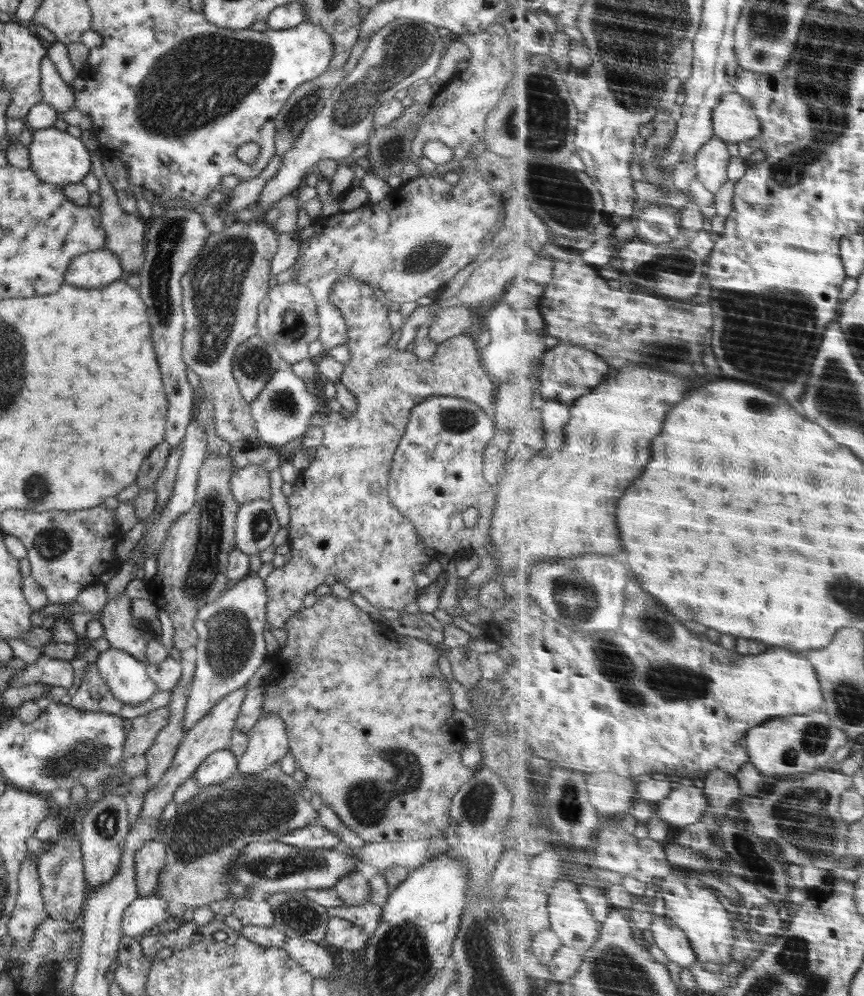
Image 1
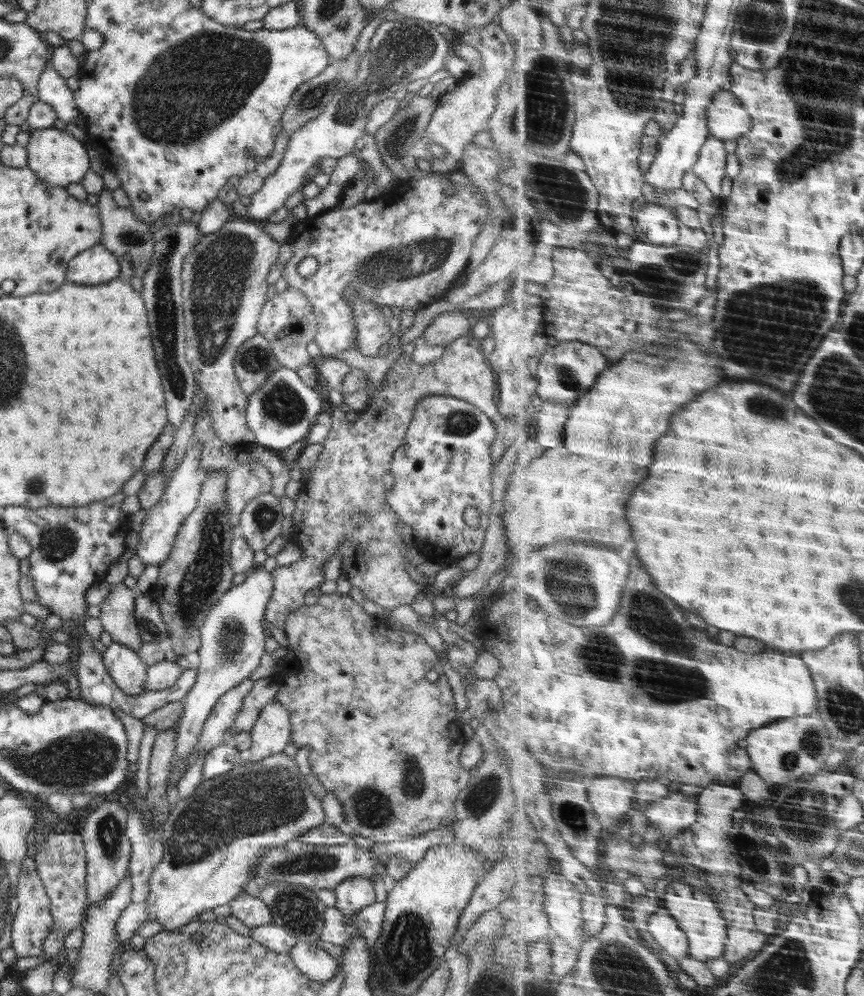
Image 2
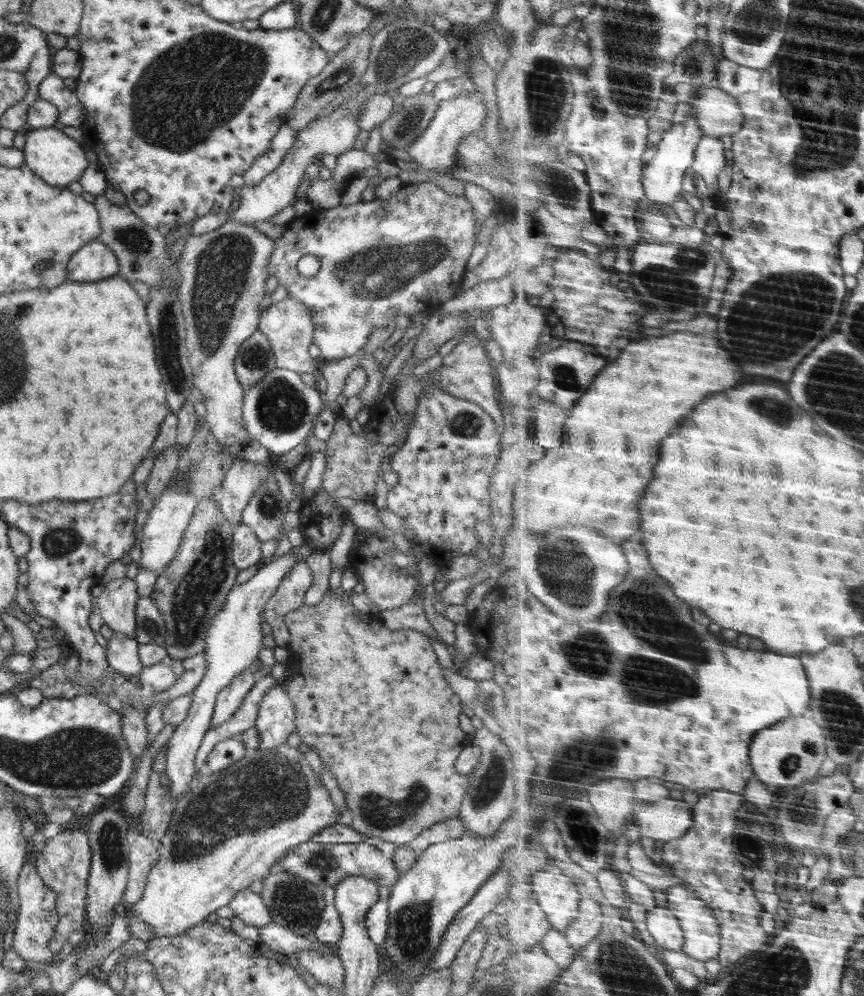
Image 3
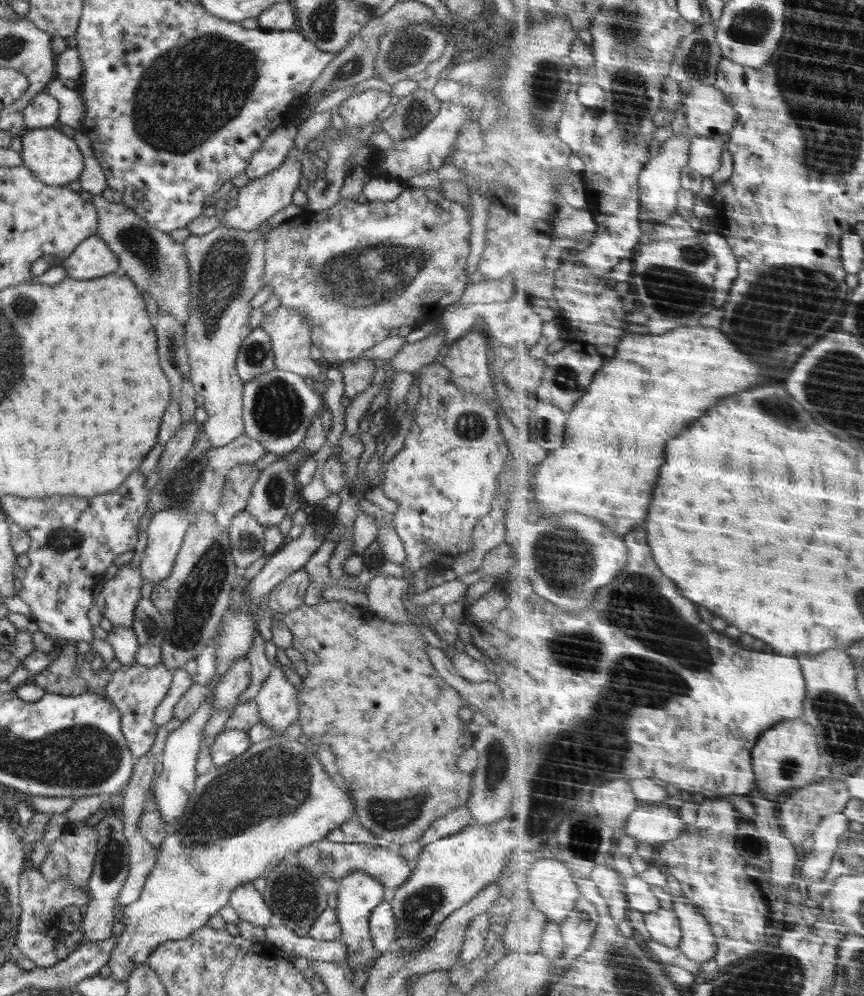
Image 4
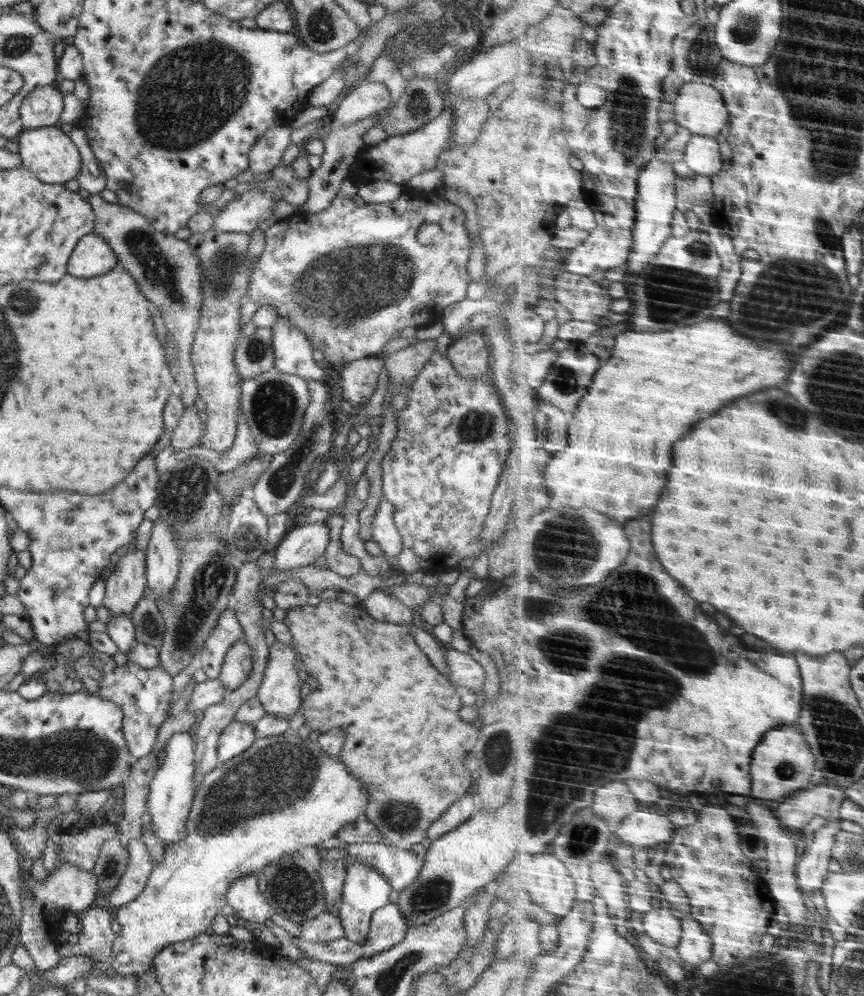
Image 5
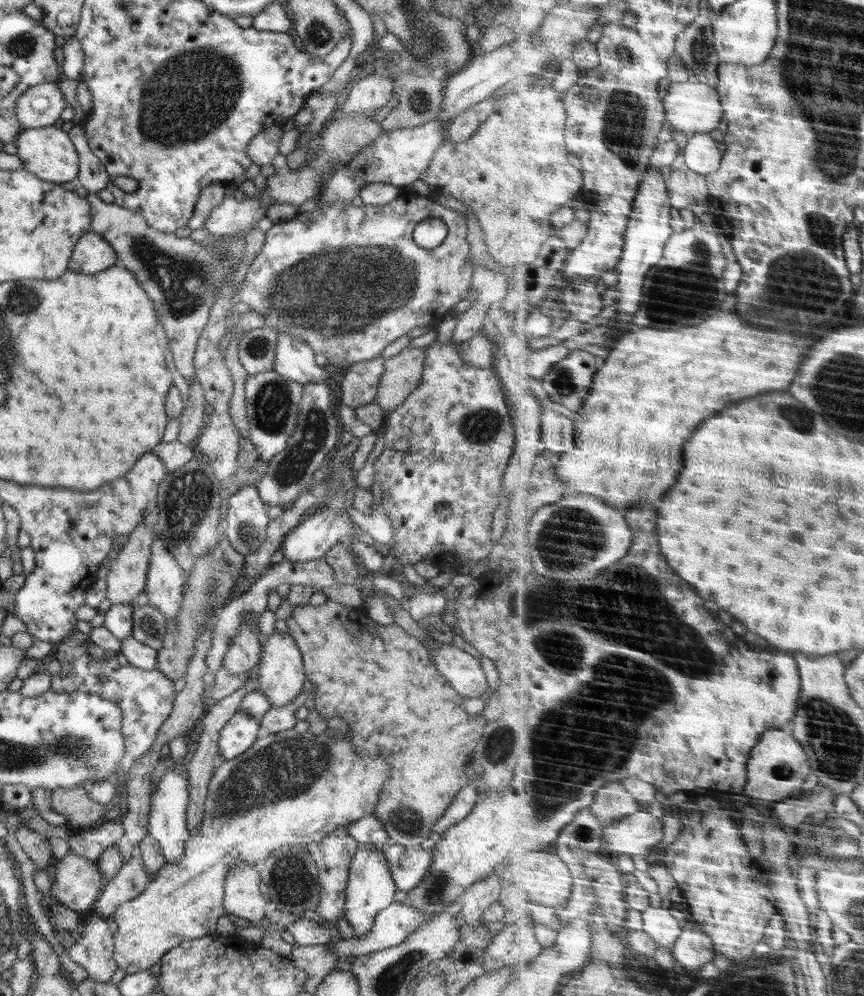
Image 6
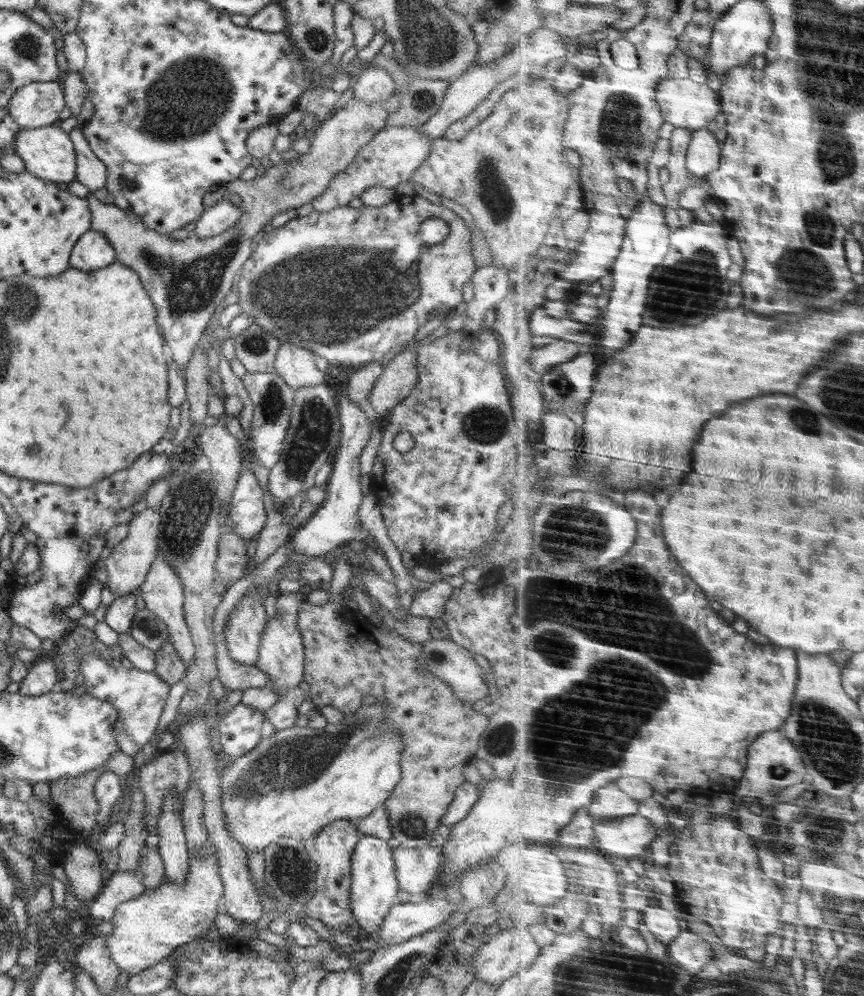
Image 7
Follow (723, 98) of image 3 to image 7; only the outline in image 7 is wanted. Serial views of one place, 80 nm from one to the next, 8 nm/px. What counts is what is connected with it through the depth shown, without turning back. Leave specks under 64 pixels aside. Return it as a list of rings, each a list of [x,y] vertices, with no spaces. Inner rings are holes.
[[[668,78],[661,81],[657,97],[668,123],[682,129],[688,128],[694,131],[706,129],[723,113],[722,100],[718,98],[718,94],[714,92],[709,83],[702,84],[689,78]]]

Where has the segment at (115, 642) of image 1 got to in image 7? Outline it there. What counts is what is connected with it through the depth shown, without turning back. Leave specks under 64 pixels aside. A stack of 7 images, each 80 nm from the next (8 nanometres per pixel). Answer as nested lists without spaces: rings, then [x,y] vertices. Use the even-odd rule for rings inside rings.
[[[147,508],[142,512],[138,512],[129,522],[129,531],[126,538],[112,548],[112,553],[107,561],[104,561],[104,564],[108,571],[107,587],[116,597],[139,592],[159,550],[157,540],[161,525],[159,509],[151,510]]]

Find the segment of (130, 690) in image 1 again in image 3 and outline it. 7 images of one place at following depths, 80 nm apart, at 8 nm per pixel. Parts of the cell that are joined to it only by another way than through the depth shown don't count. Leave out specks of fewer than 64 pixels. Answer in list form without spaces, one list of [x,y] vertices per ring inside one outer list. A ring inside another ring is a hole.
[[[114,633],[105,649],[109,669],[126,675],[126,678],[136,677],[144,668],[139,658],[139,646],[135,637]]]

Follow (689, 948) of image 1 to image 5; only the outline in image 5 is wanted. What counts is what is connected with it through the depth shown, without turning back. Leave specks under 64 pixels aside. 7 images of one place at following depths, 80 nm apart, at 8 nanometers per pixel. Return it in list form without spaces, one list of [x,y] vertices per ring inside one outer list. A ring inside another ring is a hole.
[[[654,910],[644,914],[645,932],[656,942],[669,948],[677,948],[685,931],[683,919],[674,916],[670,910]]]

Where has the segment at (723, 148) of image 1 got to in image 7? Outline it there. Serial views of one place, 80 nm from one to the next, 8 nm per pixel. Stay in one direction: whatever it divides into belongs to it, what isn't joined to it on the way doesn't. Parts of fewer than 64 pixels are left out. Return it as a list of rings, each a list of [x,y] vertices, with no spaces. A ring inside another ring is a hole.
[[[708,128],[695,131],[687,156],[688,168],[694,176],[706,178],[716,172],[721,167],[723,156],[723,148],[714,132]]]

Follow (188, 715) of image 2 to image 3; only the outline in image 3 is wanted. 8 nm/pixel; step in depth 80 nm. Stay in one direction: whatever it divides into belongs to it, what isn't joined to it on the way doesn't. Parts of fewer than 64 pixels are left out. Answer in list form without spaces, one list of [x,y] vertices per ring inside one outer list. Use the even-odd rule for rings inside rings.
[[[286,553],[274,561],[263,561],[256,574],[254,574],[254,576],[252,576],[247,582],[235,584],[230,589],[230,592],[226,597],[226,604],[222,606],[222,612],[218,612],[218,614],[214,616],[212,626],[208,627],[208,630],[206,630],[205,662],[208,666],[206,669],[206,676],[202,678],[202,682],[196,686],[196,689],[193,691],[194,693],[192,693],[192,702],[189,706],[186,718],[179,725],[176,725],[175,732],[170,737],[170,741],[166,744],[166,768],[164,773],[170,779],[170,782],[172,782],[170,785],[170,791],[169,789],[167,789],[167,791],[169,792],[171,803],[174,806],[176,806],[180,794],[184,794],[184,792],[190,788],[190,783],[194,781],[194,778],[196,778],[196,756],[204,735],[211,728],[211,720],[218,693],[226,688],[228,683],[230,683],[236,675],[242,673],[242,671],[250,669],[250,666],[252,666],[256,659],[259,658],[258,655],[260,654],[260,649],[263,648],[263,632],[266,630],[263,619],[266,602],[270,600],[270,597],[277,589],[279,582],[284,579],[284,575],[298,562],[303,561],[296,559],[292,553]]]

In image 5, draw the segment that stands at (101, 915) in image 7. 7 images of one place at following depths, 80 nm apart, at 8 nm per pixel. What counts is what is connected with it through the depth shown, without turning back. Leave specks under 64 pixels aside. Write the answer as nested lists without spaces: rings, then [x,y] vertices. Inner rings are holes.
[[[132,839],[128,851],[129,859],[121,881],[114,891],[101,899],[106,908],[112,911],[139,897],[156,863],[151,859],[141,839]]]

